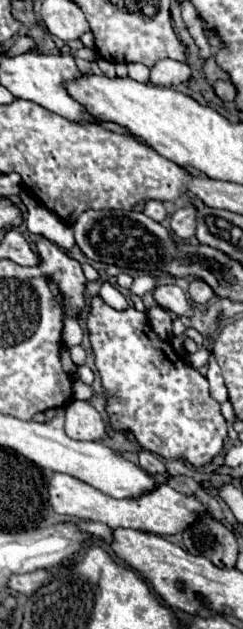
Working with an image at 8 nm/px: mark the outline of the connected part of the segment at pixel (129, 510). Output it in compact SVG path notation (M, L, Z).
M55 473L51 483L49 483L49 501L53 509L59 515L65 517L77 517L77 519L87 519L87 521L101 521L109 525L111 529L115 527L129 527L129 529L139 529L139 531L149 531L157 535L175 535L189 527L199 513L209 511L201 501L195 497L185 497L171 489L167 483L161 483L161 487L155 487L149 493L143 493L141 497L129 497L129 499L115 499L105 495L103 491L87 485L85 481L79 481L71 475L65 473Z

